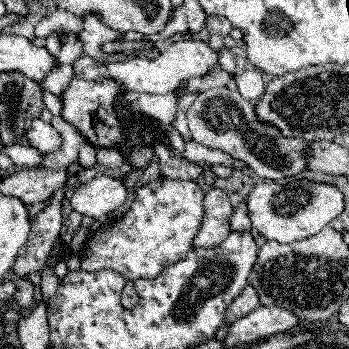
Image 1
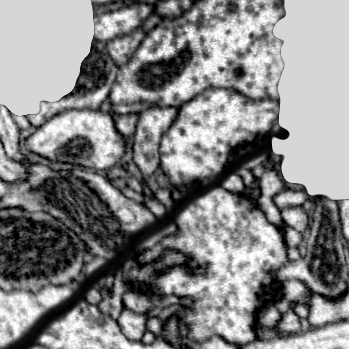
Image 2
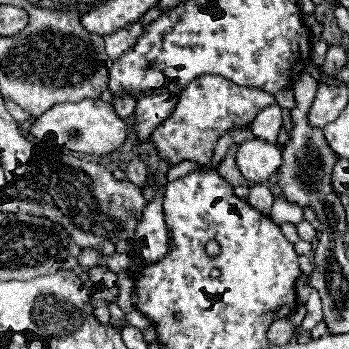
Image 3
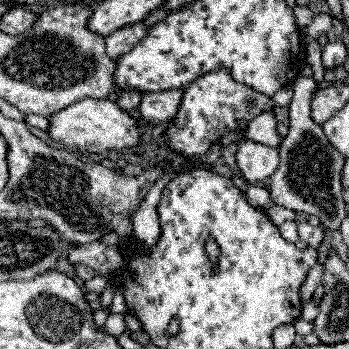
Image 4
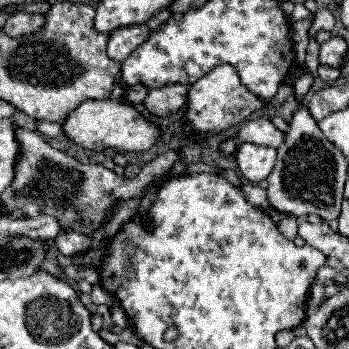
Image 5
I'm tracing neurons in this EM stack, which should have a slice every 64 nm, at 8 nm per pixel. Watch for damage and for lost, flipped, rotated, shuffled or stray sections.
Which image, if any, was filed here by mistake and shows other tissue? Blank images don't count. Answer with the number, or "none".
none

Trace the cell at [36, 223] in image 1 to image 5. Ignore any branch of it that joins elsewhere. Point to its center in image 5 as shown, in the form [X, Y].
[337, 98]

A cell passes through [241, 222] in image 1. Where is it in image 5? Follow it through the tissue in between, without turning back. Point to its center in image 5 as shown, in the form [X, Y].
[136, 95]

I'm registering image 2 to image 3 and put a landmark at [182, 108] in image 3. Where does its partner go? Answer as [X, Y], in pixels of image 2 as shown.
[189, 119]

